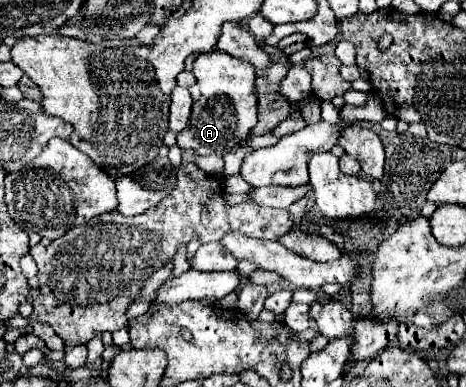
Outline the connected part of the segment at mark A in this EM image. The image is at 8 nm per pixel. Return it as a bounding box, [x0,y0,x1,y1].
[177,52,257,156]

